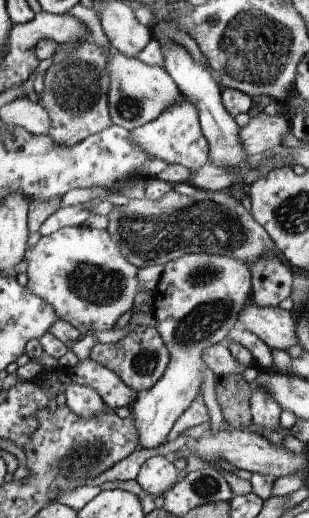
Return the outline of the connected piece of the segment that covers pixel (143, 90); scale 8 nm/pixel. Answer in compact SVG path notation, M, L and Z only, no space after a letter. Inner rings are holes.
M112 50L107 61L107 71L109 71L107 99L111 119L115 125L127 128L130 132L157 119L167 107L182 101L181 89L166 68L150 66L140 59Z

